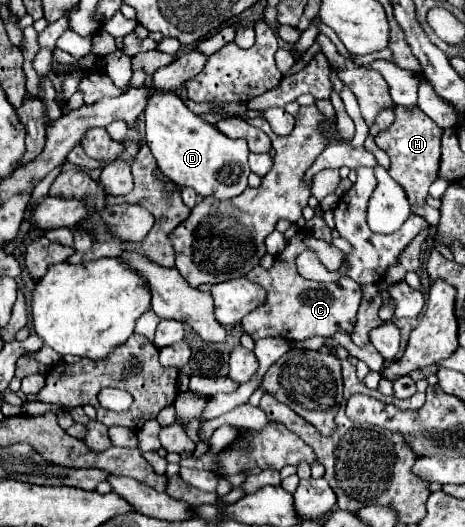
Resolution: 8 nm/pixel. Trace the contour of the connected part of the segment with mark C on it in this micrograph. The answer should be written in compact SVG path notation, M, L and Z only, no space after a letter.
M300 229L288 241L286 249L280 255L276 255L276 261L270 269L256 265L246 277L266 291L266 301L264 305L256 307L252 313L248 313L242 319L242 327L254 341L262 337L284 337L284 339L304 341L314 335L332 337L338 329L352 331L356 323L356 311L362 301L360 285L352 279L338 279L334 283L318 283L318 281L308 281L300 277L294 261L298 253L304 249L314 249L324 265L326 265L326 257L342 257L342 251L332 249L332 245L328 245L322 239L316 239L308 229Z

